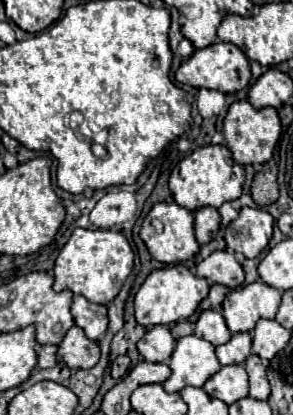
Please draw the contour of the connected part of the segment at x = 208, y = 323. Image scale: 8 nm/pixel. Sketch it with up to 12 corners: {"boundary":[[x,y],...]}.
{"boundary":[[202,311],[194,335],[224,345],[230,331],[220,311]]}

